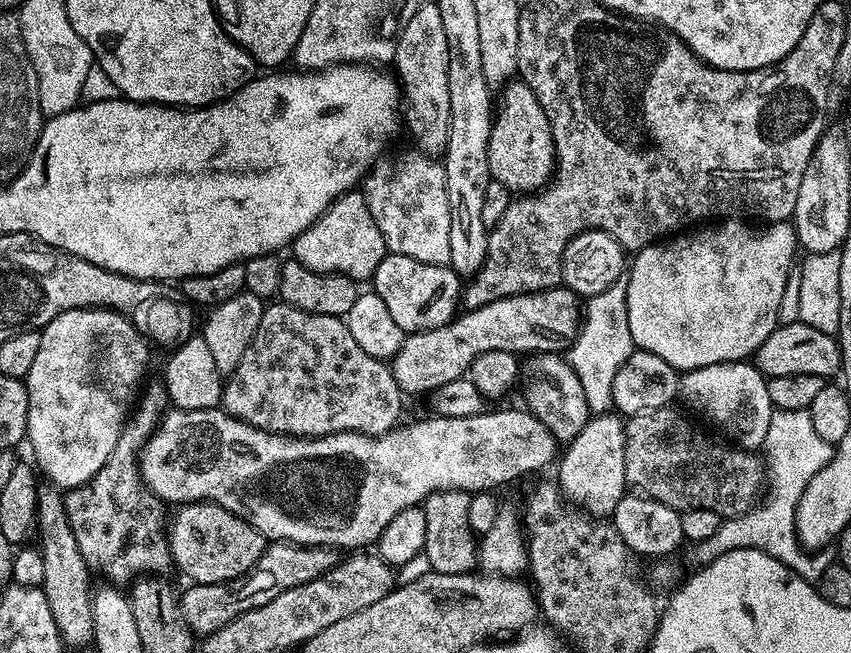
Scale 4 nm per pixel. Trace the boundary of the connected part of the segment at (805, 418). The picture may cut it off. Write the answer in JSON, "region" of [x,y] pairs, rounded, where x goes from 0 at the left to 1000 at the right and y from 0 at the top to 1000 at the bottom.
{"region":[[[948,625],[908,629],[895,681],[897,709],[906,718],[906,741],[912,741],[907,753],[912,753],[912,760],[935,760],[935,753],[944,755],[952,732],[957,732],[957,726],[961,726],[972,714],[979,691],[979,681],[961,671],[957,660],[957,646],[952,646]]]}

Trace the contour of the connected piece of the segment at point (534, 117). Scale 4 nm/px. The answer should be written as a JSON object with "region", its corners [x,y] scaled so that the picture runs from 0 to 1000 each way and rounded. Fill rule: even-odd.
{"region":[[[615,126],[591,130],[592,155],[586,155],[578,185],[578,204],[573,213],[573,262],[582,280],[591,282],[602,297],[630,297],[650,274],[653,254],[653,225],[649,216],[649,194],[632,156],[632,150]]]}

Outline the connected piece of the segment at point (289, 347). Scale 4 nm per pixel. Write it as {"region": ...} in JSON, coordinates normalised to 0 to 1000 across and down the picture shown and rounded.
{"region":[[[333,462],[311,470],[296,527],[261,594],[261,625],[268,636],[310,660],[337,665],[424,662],[428,668],[445,668],[467,654],[470,611],[472,602],[457,559],[430,542],[416,524],[416,511],[401,485],[360,481]]]}

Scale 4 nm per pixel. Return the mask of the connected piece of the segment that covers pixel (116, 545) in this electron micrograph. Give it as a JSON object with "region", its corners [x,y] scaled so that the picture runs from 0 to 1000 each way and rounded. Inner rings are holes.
{"region":[[[183,585],[170,600],[168,596],[162,617],[146,646],[134,689],[129,689],[129,698],[120,717],[110,726],[108,735],[94,747],[83,749],[73,766],[87,830],[92,833],[100,862],[109,877],[119,876],[125,887],[133,888],[132,894],[136,897],[203,868],[195,796],[193,802],[195,772],[174,747],[166,727],[162,703],[162,694],[183,660],[183,651],[194,636],[199,619],[197,599],[192,587]]]}

